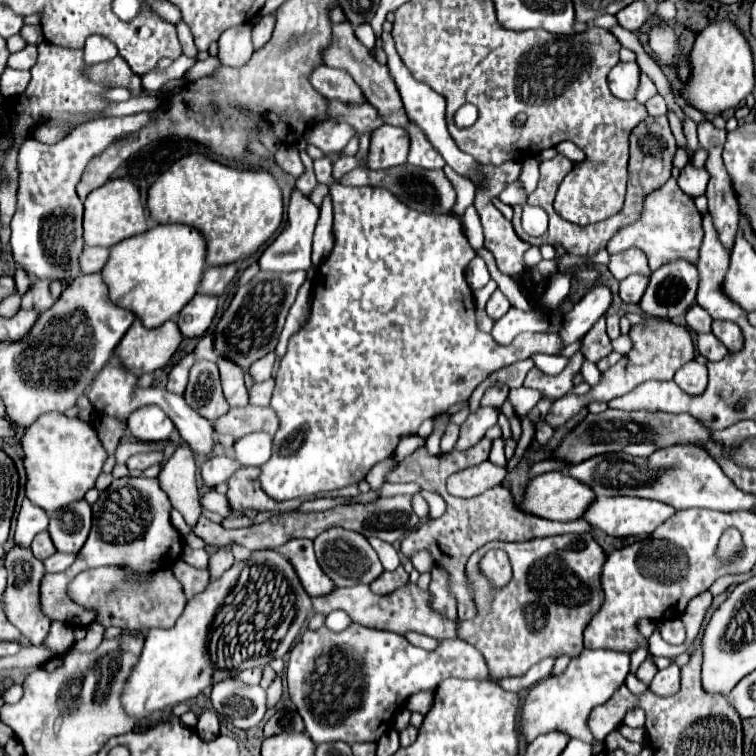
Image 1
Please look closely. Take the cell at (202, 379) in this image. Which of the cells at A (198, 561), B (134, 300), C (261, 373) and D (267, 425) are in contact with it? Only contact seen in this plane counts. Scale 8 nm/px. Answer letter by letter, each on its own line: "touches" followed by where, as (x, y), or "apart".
A: apart
B: apart
C: apart
D: touches (221, 415)

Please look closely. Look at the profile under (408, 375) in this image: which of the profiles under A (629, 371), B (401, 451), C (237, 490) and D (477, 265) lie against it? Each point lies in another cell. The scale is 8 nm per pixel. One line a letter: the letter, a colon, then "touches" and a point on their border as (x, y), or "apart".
A: apart
B: touches (401, 439)
C: touches (272, 497)
D: touches (465, 276)

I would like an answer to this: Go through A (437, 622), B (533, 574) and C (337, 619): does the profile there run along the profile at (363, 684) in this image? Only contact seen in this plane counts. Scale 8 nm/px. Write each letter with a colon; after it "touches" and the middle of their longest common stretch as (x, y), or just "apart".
A: touches (377, 629)
B: touches (479, 651)
C: touches (337, 631)

